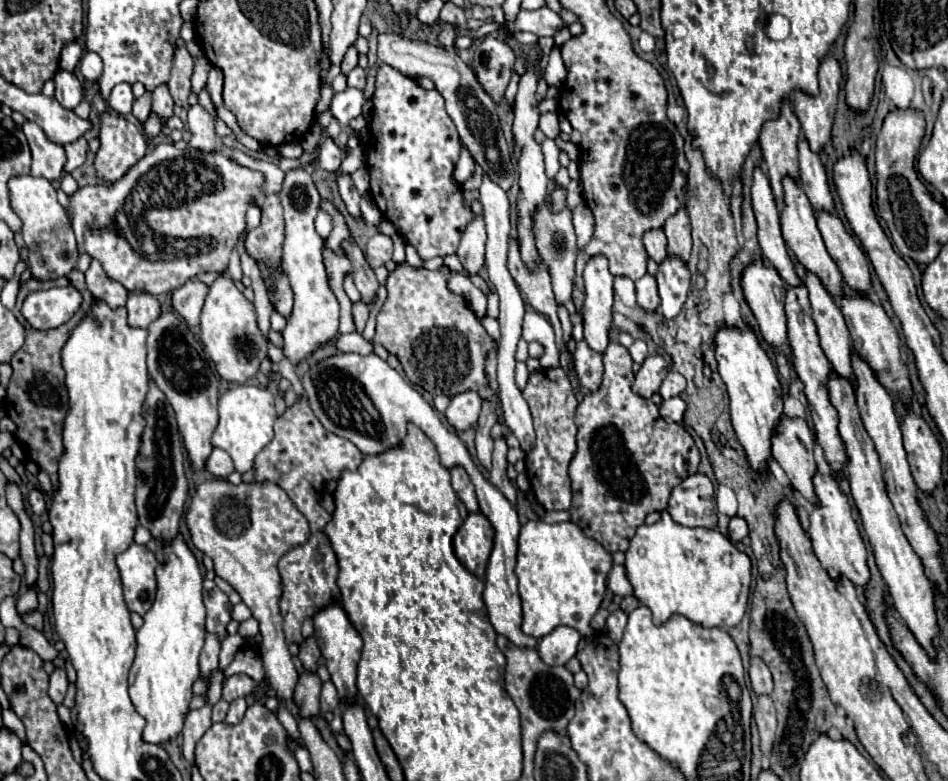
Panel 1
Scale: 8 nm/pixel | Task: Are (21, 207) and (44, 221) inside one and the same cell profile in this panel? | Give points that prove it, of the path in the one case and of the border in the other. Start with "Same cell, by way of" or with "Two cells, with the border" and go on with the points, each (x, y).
Same cell, by way of (24, 201)

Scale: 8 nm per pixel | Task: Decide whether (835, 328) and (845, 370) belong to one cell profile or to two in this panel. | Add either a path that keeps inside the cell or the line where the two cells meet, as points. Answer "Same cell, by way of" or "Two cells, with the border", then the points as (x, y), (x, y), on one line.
Same cell, by way of (840, 349)

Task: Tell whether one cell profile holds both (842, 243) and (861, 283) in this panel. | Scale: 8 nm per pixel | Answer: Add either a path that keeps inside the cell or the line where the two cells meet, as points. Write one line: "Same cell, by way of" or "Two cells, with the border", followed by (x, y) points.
Same cell, by way of (862, 282)

